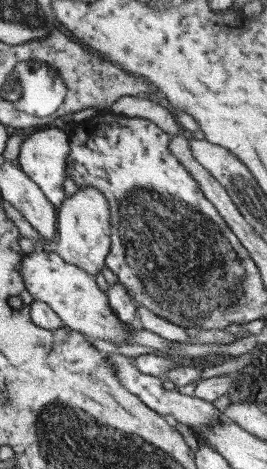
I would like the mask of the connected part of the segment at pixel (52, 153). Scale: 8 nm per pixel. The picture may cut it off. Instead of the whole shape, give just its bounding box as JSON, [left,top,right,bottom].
[16,128,70,208]

